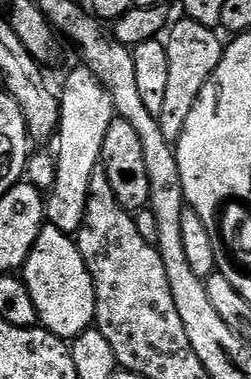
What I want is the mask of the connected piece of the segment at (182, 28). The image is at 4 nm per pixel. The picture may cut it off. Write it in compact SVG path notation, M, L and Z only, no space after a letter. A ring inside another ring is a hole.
M185 16L179 19L175 26L173 23L169 27L164 38L168 52L168 85L166 85L164 95L164 109L160 111L160 116L157 118L160 132L164 132L164 140L172 143L177 143L180 132L184 132L184 124L188 120L188 115L192 113L192 108L204 84L208 84L212 72L216 72L224 49L224 42L218 39L217 29Z

